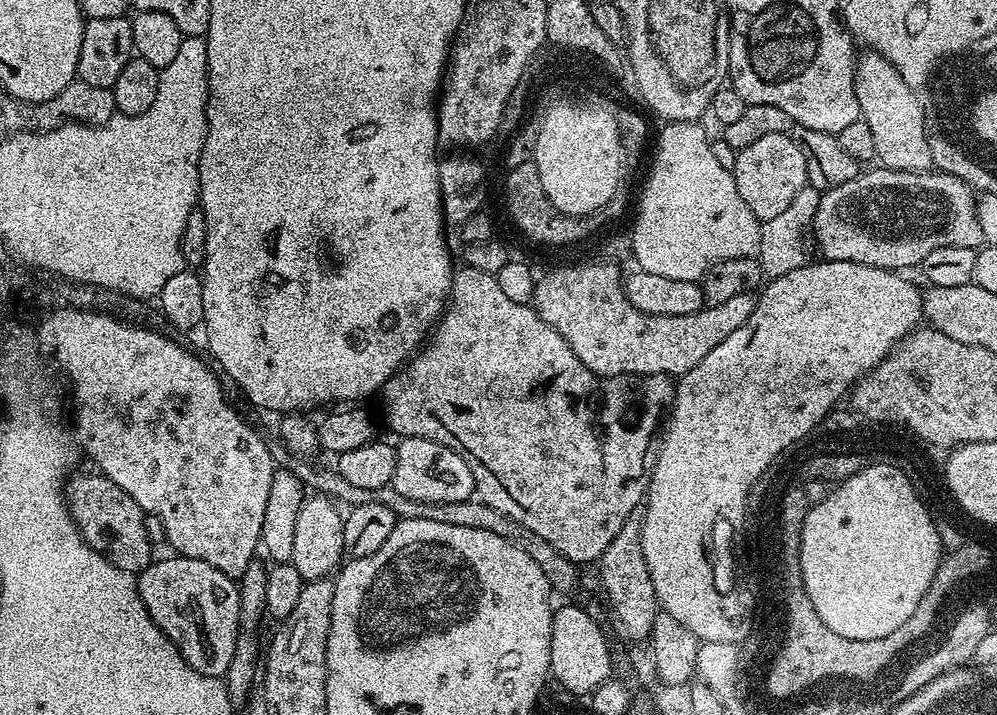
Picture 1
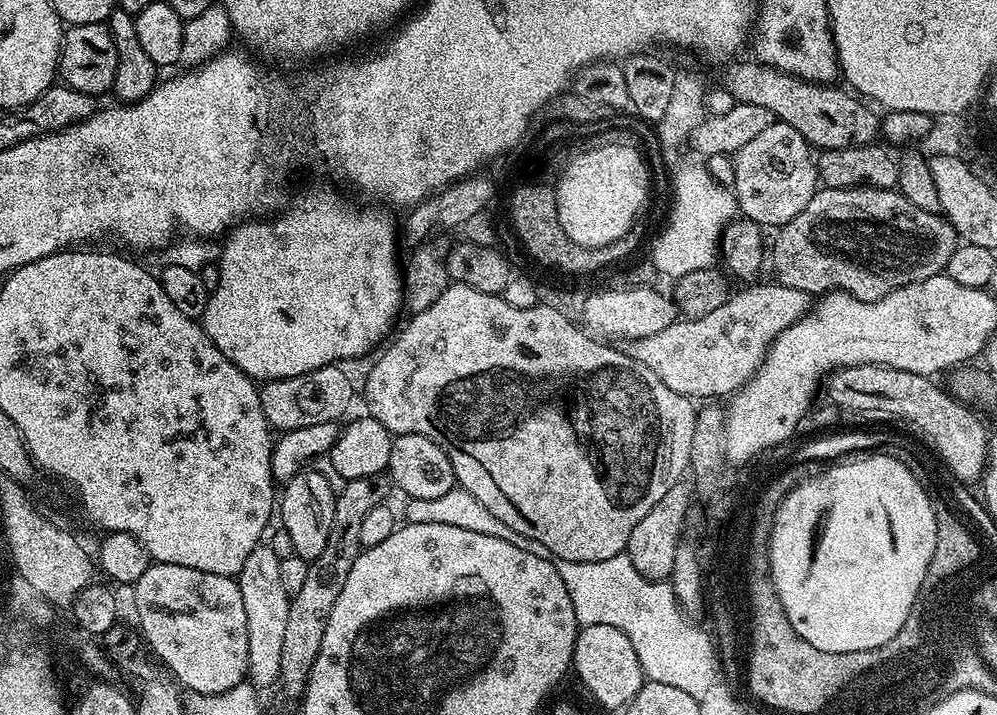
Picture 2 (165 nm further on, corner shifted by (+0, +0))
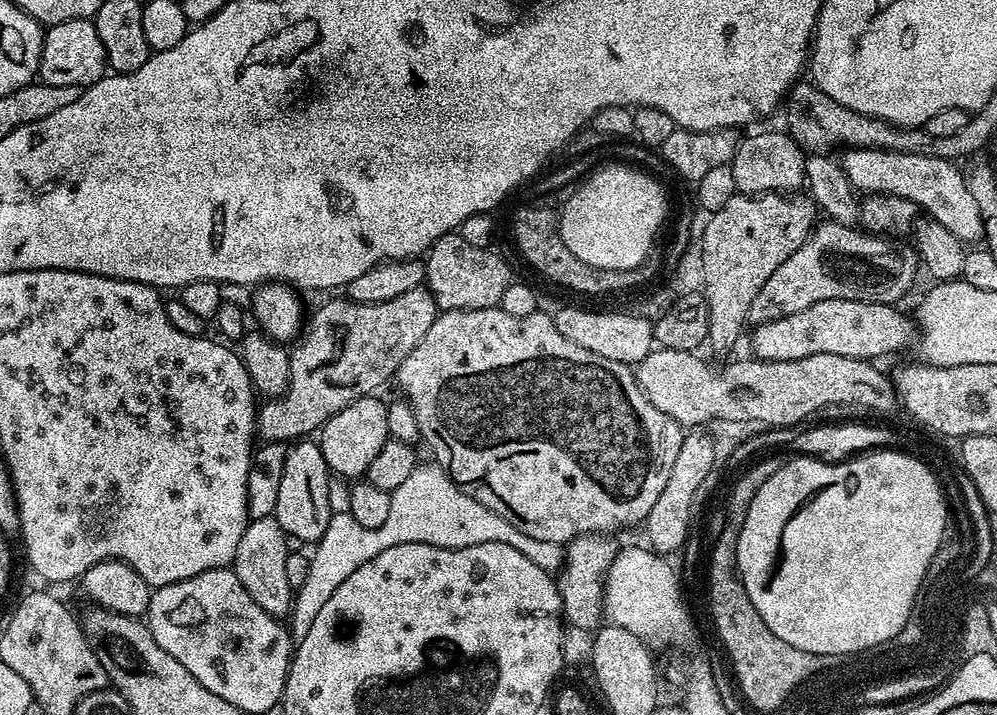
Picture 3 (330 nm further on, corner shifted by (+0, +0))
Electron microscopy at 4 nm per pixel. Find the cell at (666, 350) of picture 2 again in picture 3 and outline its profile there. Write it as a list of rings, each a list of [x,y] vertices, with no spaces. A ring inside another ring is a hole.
[[[830,298],[814,302],[798,314],[757,324],[752,331],[751,355],[757,360],[793,360],[810,354],[838,354],[842,358],[879,361],[879,356],[900,352],[914,340],[914,324],[890,304]]]

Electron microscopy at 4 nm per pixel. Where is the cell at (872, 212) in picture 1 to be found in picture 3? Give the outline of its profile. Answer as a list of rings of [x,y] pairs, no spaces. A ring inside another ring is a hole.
[[[829,218],[817,223],[806,238],[806,242],[802,242],[802,246],[798,246],[798,250],[794,250],[794,254],[790,254],[790,258],[786,258],[786,262],[782,262],[782,266],[778,266],[778,270],[774,270],[770,278],[766,278],[766,286],[762,286],[754,302],[750,302],[747,323],[755,326],[778,318],[786,318],[790,314],[798,314],[814,306],[814,302],[830,298],[895,305],[900,302],[896,300],[902,299],[907,294],[908,287],[916,276],[915,268],[918,268],[918,260],[911,247],[899,248],[891,242],[896,243],[883,235],[861,230],[856,226],[842,225]]]

